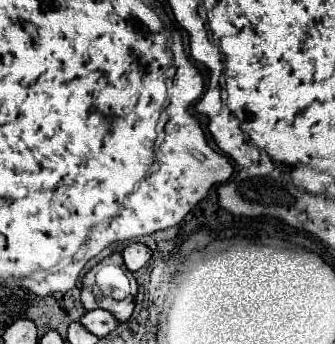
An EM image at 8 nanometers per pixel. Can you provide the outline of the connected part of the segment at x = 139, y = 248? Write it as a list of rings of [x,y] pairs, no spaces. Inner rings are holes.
[[[131,243],[131,245],[127,245],[127,247],[123,249],[121,255],[123,255],[125,267],[127,267],[131,273],[135,273],[135,271],[139,271],[139,269],[149,261],[151,251],[149,251],[149,247],[145,247],[145,245],[141,245],[141,243]]]

